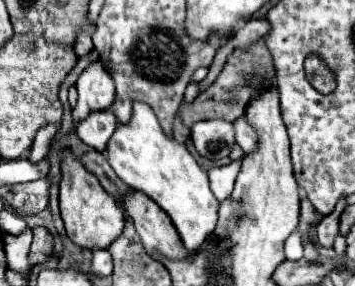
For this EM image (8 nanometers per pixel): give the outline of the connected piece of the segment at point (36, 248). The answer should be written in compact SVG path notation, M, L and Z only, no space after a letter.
M35 227L33 229L33 243L31 243L31 253L29 253L29 261L31 265L37 265L41 261L45 261L53 251L53 237L45 227Z

